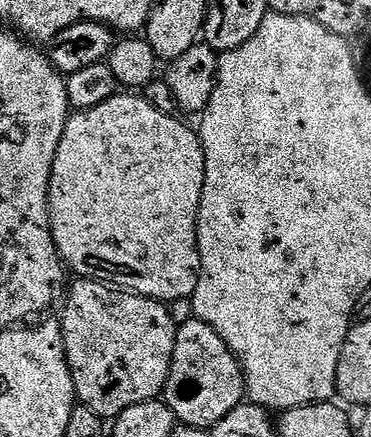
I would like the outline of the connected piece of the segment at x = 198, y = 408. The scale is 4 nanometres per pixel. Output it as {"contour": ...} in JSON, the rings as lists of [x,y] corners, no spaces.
{"contour":[[[204,319],[192,320],[183,322],[178,333],[176,330],[171,345],[173,362],[163,386],[164,400],[178,418],[188,413],[220,414],[243,382],[241,362],[220,333]]]}

